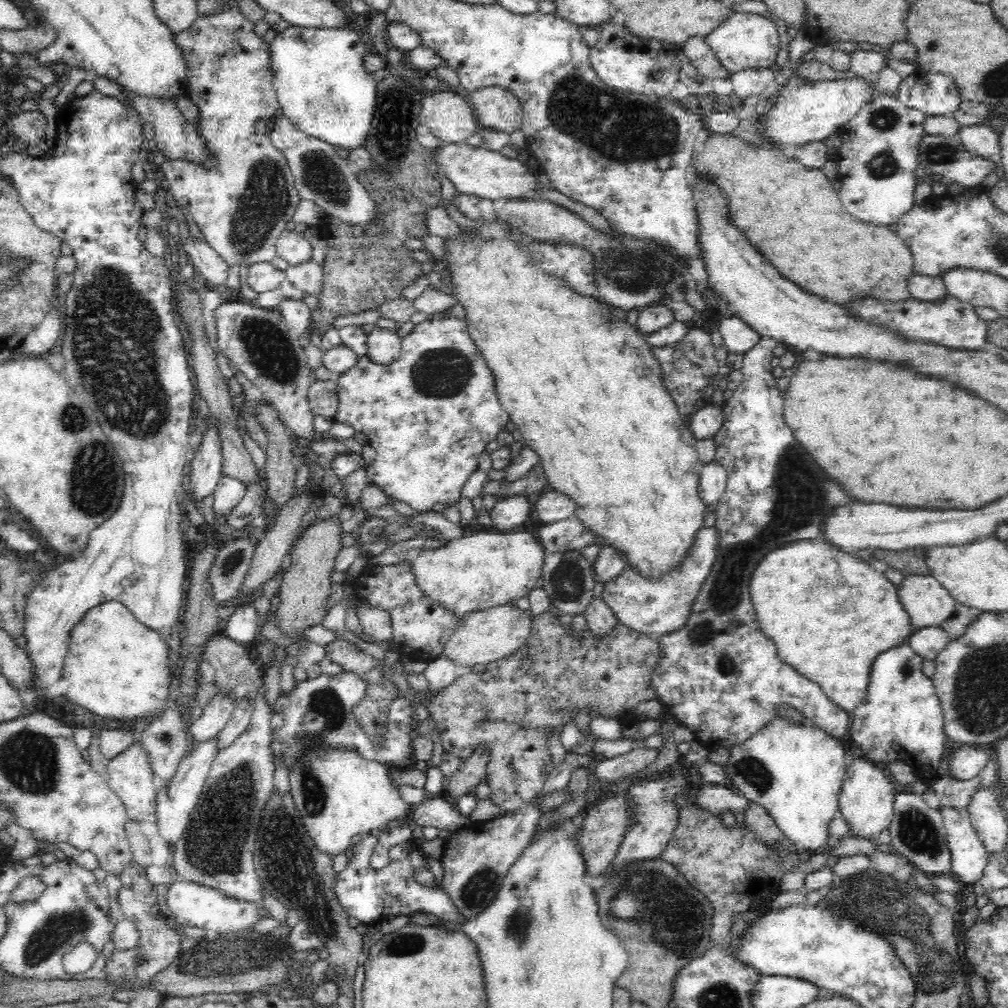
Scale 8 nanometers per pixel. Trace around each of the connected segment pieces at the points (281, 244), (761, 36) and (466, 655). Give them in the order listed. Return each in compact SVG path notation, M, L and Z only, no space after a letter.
M286 229L278 237L275 256L286 260L289 266L296 266L302 262L313 260L312 246L303 233Z
M735 12L704 39L722 66L734 74L744 69L769 69L780 54L780 35L776 23L760 14Z
M511 603L468 612L457 622L454 634L444 648L444 656L448 656L463 671L471 670L475 664L487 665L500 660L524 646L532 632L532 622L530 610L520 610Z

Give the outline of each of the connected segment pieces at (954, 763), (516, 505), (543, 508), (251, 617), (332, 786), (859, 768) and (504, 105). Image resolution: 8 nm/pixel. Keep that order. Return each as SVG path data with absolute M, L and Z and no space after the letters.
M961 746L949 751L948 771L950 776L963 782L976 778L990 762L988 754L975 746Z
M518 493L508 495L504 500L497 502L489 513L496 530L511 532L514 528L519 528L528 518L528 511L529 503L526 495Z
M548 490L544 491L538 498L535 510L538 514L538 520L547 525L576 515L578 503L568 494Z
M251 601L238 605L234 613L229 616L226 625L227 636L238 644L251 644L259 638L259 625L257 610Z
M319 739L315 743L308 743L288 769L293 800L300 816L304 818L309 836L320 851L330 856L346 852L358 837L379 832L390 821L400 820L410 809L401 798L398 790L400 784L394 778L390 778L392 772L404 772L404 767L368 760L362 757L358 750L346 745L328 745Z
M863 758L849 759L847 772L839 792L839 814L848 822L852 837L860 840L877 839L883 830L891 826L893 804L897 791L894 783L888 779L883 770Z
M489 86L467 95L480 126L508 134L521 130L524 111L518 97L510 89Z

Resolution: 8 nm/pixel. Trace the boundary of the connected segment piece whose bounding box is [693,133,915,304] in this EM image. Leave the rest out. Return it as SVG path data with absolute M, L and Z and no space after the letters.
M711 133L707 140L704 142L704 150L698 154L693 164L695 170L700 171L700 174L708 175L720 187L724 189L724 193L730 197L730 215L734 225L738 225L748 238L752 240L754 246L758 246L760 253L768 258L770 262L774 262L774 266L792 282L800 284L804 290L816 294L816 296L824 296L830 302L840 302L840 304L850 304L850 302L858 302L858 300L882 300L882 302L906 302L912 300L911 290L908 289L908 282L911 280L914 270L914 255L910 250L908 242L895 231L890 230L888 225L873 225L872 223L865 223L858 220L856 217L850 216L844 205L841 203L836 190L831 185L831 180L818 169L808 169L798 161L788 159L784 153L779 150L770 150L766 146L756 146L752 144L744 144L737 138L732 138L731 133L722 135Z

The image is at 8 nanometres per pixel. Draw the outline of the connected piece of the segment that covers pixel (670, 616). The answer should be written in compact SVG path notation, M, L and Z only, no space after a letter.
M702 526L684 556L667 571L652 577L636 569L636 565L628 564L620 574L604 582L601 597L610 605L617 621L631 629L656 639L676 633L686 626L692 605L710 574L718 539L716 528Z

